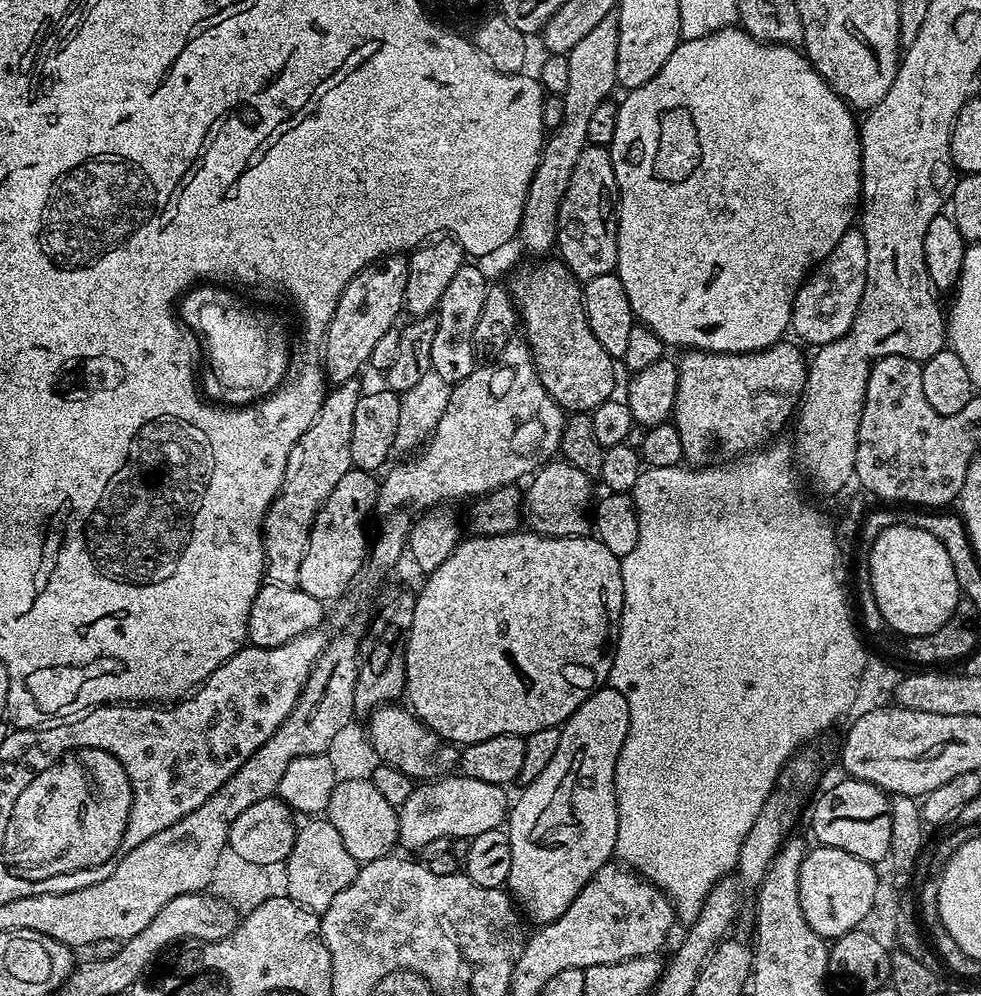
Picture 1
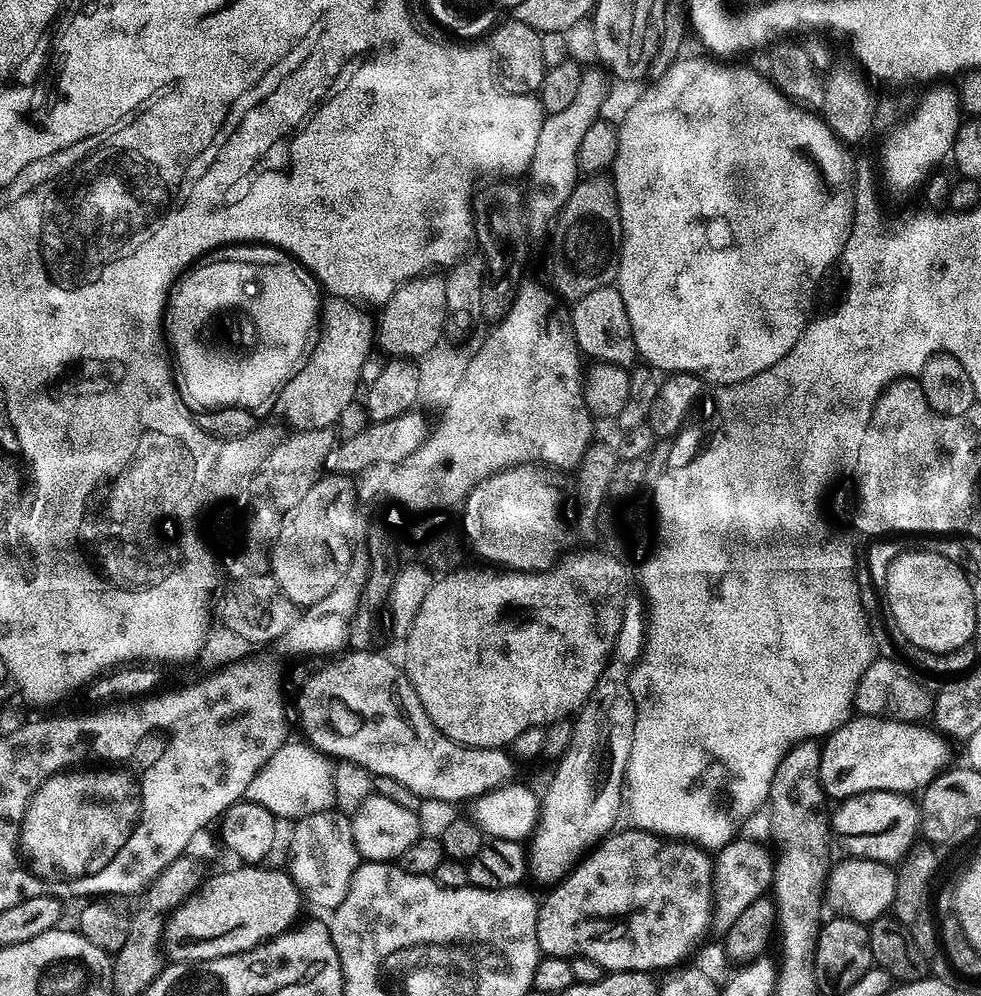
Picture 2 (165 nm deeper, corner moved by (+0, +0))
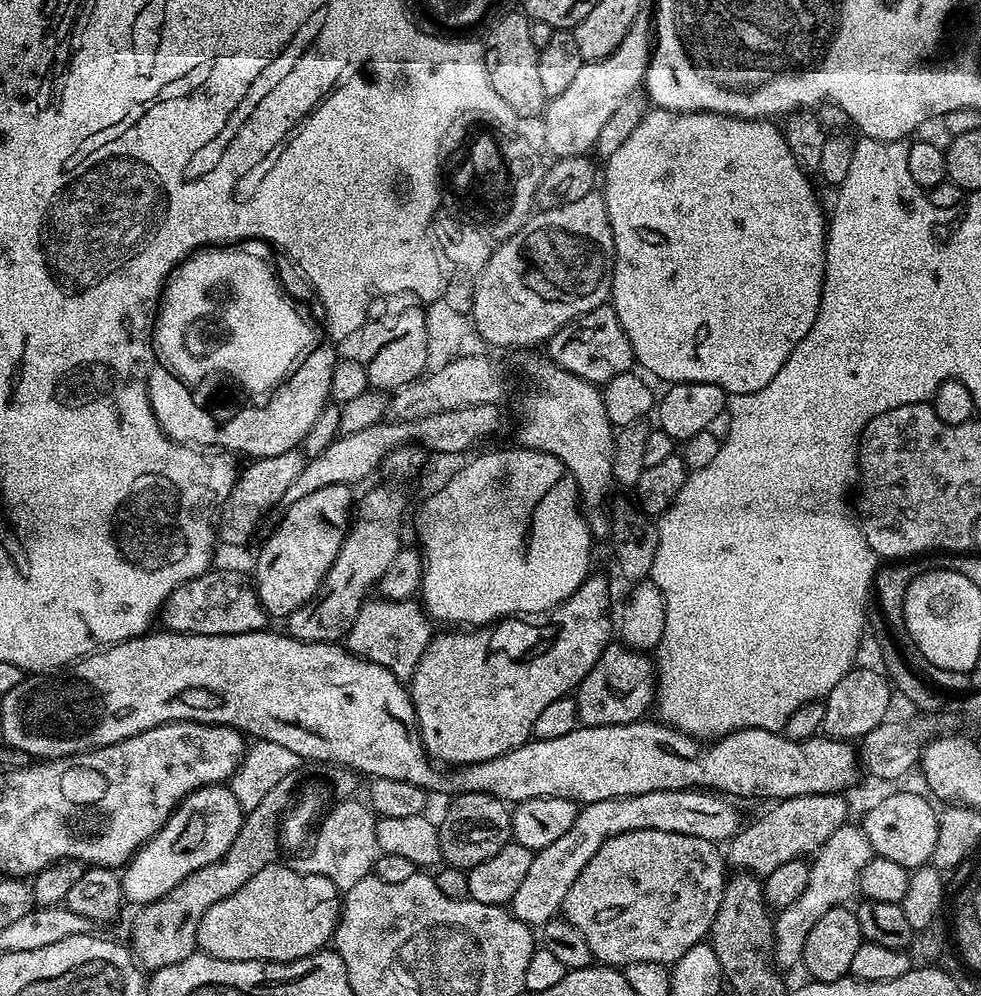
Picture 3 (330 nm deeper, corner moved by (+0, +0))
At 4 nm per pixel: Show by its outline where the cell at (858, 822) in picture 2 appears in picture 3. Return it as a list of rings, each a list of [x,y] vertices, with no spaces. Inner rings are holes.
[[[896,792],[878,801],[865,814],[862,827],[876,856],[898,862],[898,866],[909,870],[925,867],[931,861],[934,846],[938,846],[940,817],[937,809],[932,809],[933,801],[924,796],[916,792]]]

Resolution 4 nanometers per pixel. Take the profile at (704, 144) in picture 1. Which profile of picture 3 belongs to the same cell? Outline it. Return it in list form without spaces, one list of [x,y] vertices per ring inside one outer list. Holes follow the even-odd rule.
[[[653,107],[646,112],[641,120],[641,124],[630,134],[630,138],[606,159],[606,163],[602,168],[602,191],[604,201],[606,202],[606,210],[610,214],[610,226],[614,234],[614,254],[616,255],[616,265],[612,271],[611,306],[618,314],[618,322],[622,322],[622,330],[626,330],[626,338],[630,338],[630,346],[636,355],[636,364],[639,367],[644,367],[645,370],[643,369],[643,371],[645,373],[653,372],[658,379],[668,380],[667,382],[683,382],[685,384],[706,382],[724,389],[725,393],[732,396],[750,394],[754,390],[762,390],[762,386],[766,386],[766,382],[770,382],[770,378],[774,378],[774,374],[778,374],[778,370],[782,370],[782,362],[786,362],[786,358],[790,358],[794,346],[798,346],[798,342],[802,342],[802,338],[806,338],[810,326],[814,326],[814,318],[820,309],[820,295],[824,293],[826,212],[825,209],[824,212],[820,209],[820,200],[816,197],[816,192],[812,189],[811,182],[808,181],[809,173],[796,161],[790,146],[786,142],[783,131],[777,125],[775,128],[772,124],[775,123],[769,122],[764,118],[741,120],[738,116],[719,116],[716,112],[686,112],[681,114],[679,112],[668,112],[664,108]]]

